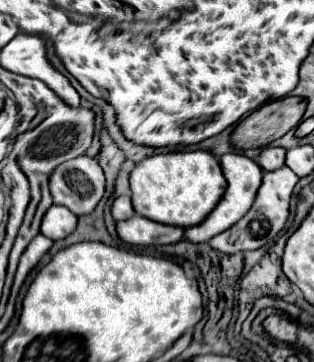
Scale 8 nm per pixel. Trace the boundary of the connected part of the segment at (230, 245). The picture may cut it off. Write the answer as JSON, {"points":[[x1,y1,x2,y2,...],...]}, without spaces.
{"points":[[288,167,264,173,262,185,258,189,258,195,256,195,256,201,254,201,252,209,236,225,232,225,228,231,222,231,220,235,212,237,208,243,214,249,222,251,222,253,252,251,252,249,260,249,266,243,270,243,282,231,282,227,284,227,284,223,286,223,286,219,290,215,290,211,288,211,288,207,290,207,290,195,292,195,292,189,294,189,296,183,298,183,298,177]]}

